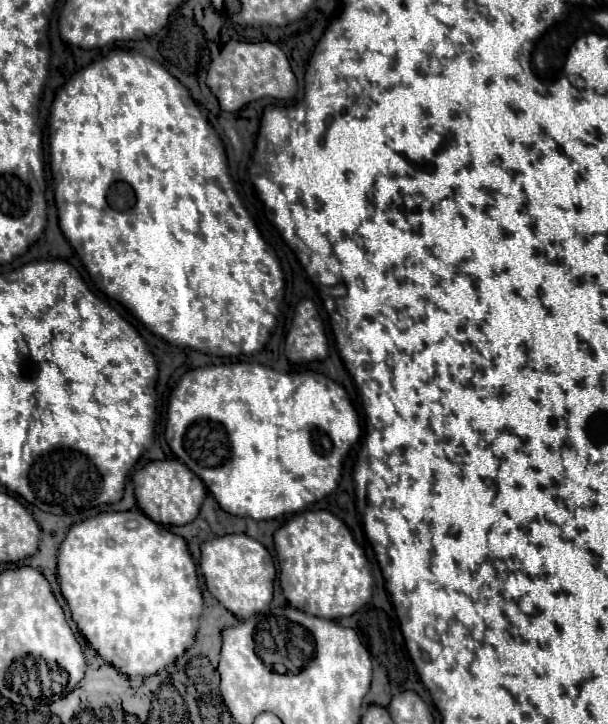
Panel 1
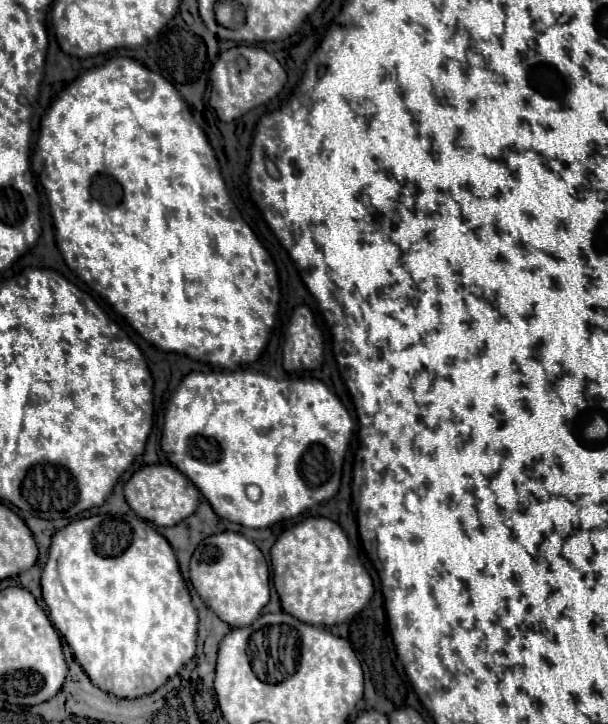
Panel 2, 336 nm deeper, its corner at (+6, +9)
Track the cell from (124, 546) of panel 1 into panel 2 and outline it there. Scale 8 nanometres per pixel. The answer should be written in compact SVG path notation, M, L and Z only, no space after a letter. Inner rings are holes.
M96 514L96 516L88 516L88 518L80 518L80 520L74 520L70 522L68 526L64 526L62 530L58 530L52 538L52 546L50 546L50 556L48 556L48 562L42 570L42 594L44 594L44 602L48 606L48 614L50 614L50 620L52 624L60 630L60 634L64 636L64 640L68 642L68 646L72 648L76 660L80 662L80 666L84 668L84 672L90 676L90 680L118 696L118 698L138 698L138 696L144 696L144 694L152 694L154 690L158 690L170 676L176 676L178 670L192 660L192 656L196 654L196 624L198 624L198 616L196 616L196 608L192 606L192 598L190 598L190 592L184 584L184 578L180 574L180 568L178 568L178 560L176 560L176 554L170 546L170 542L158 534L146 520L134 516L134 514L124 514L124 516L118 516L118 522L116 522L116 516L110 516L110 514Z

